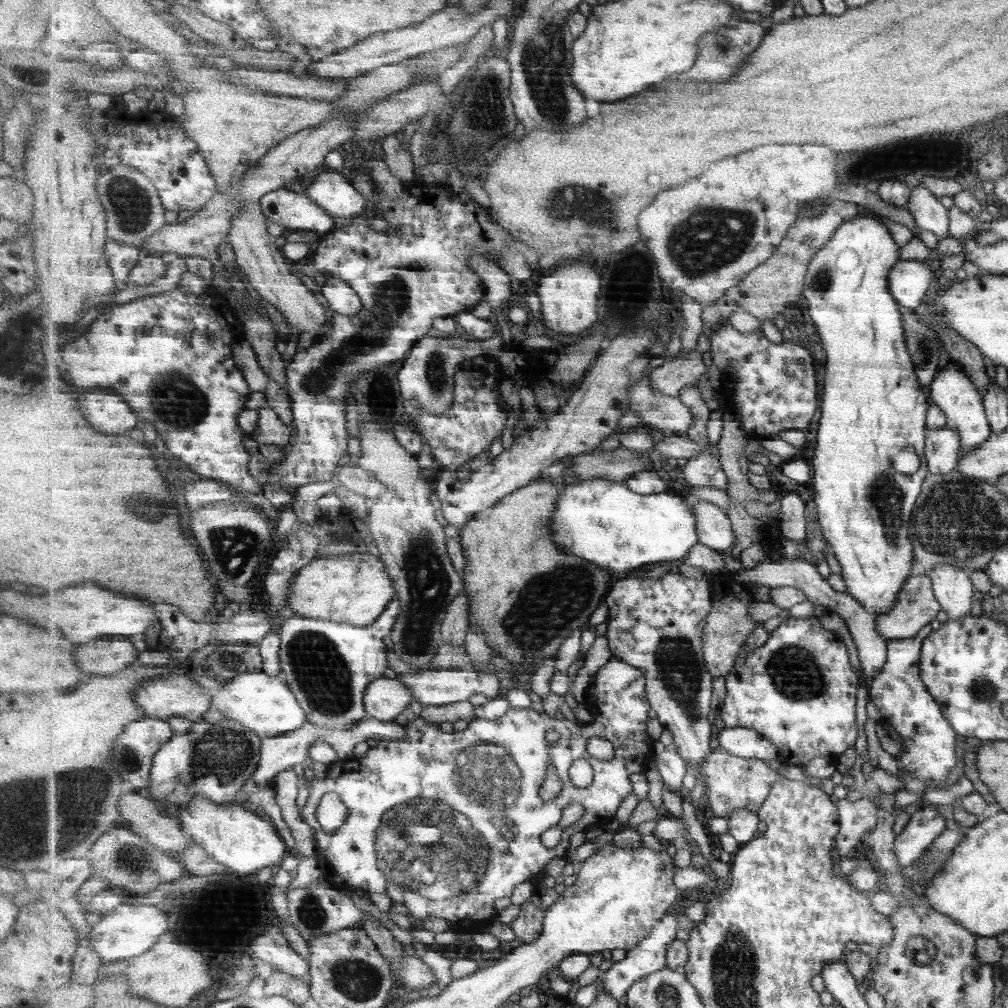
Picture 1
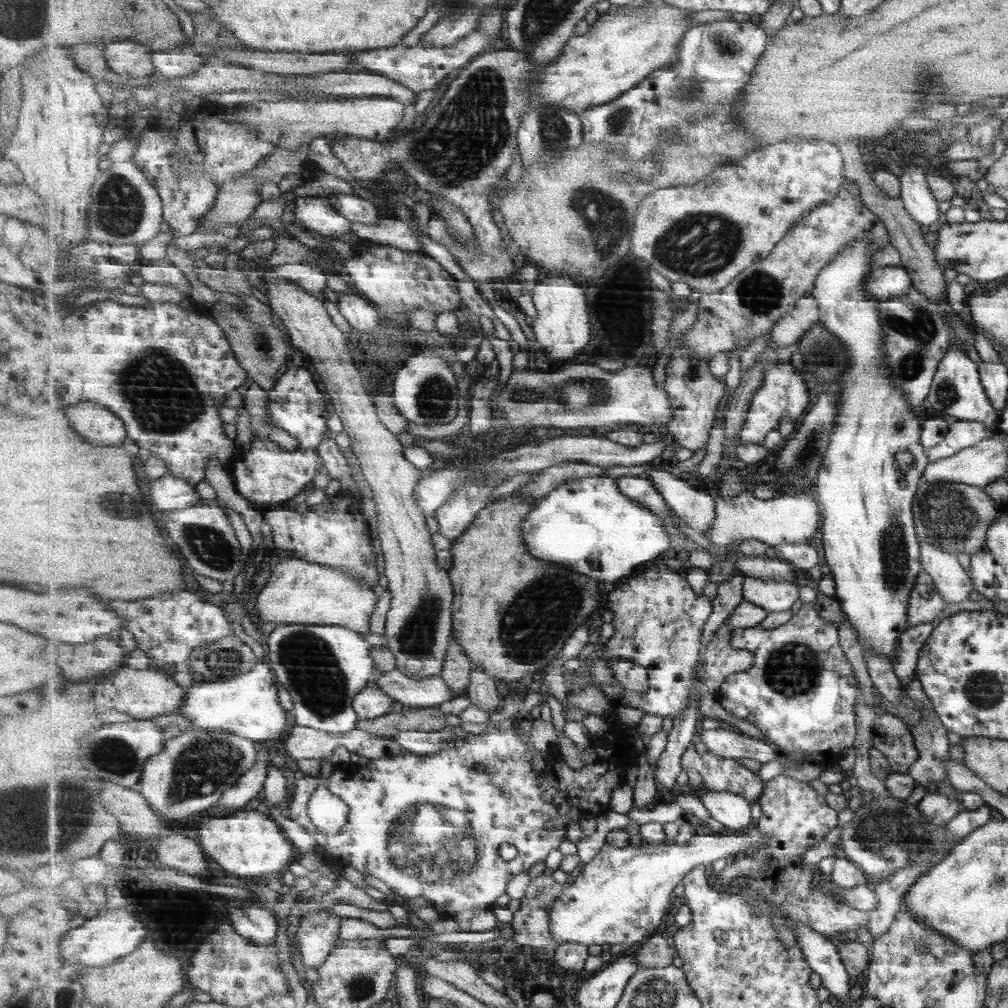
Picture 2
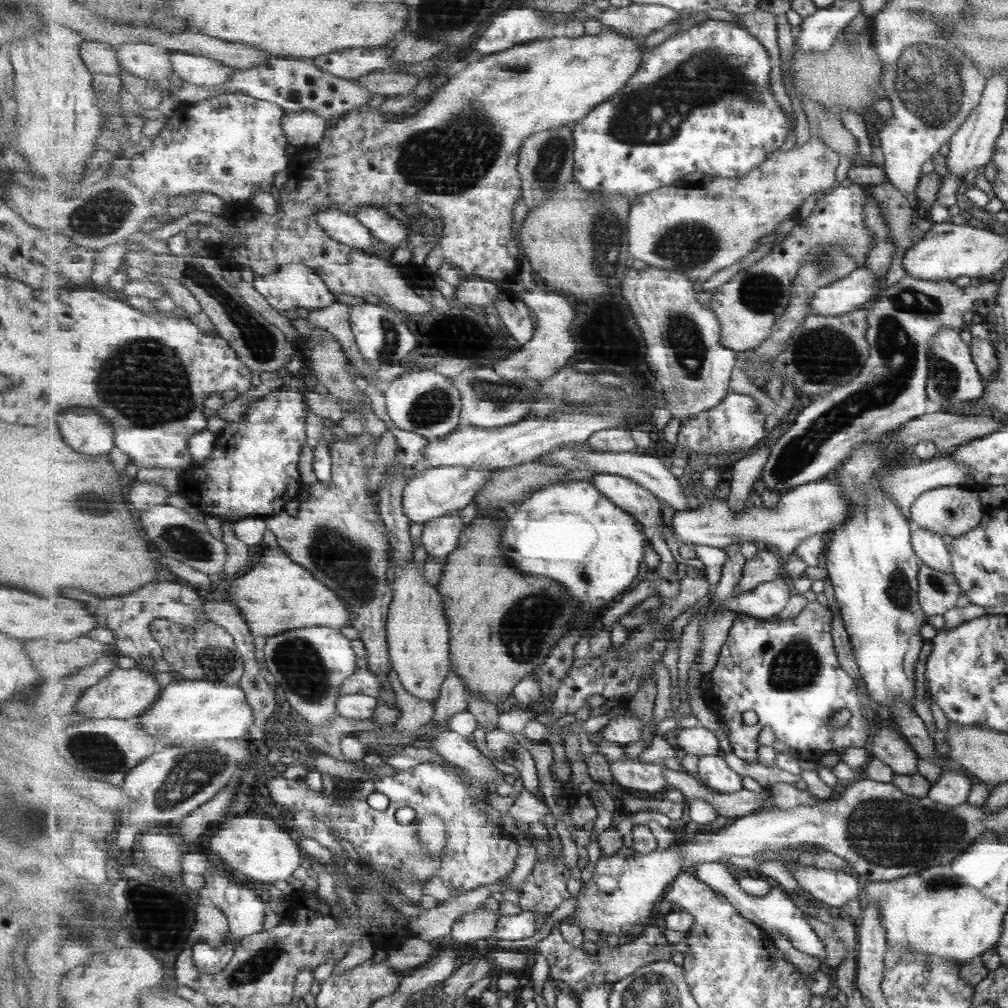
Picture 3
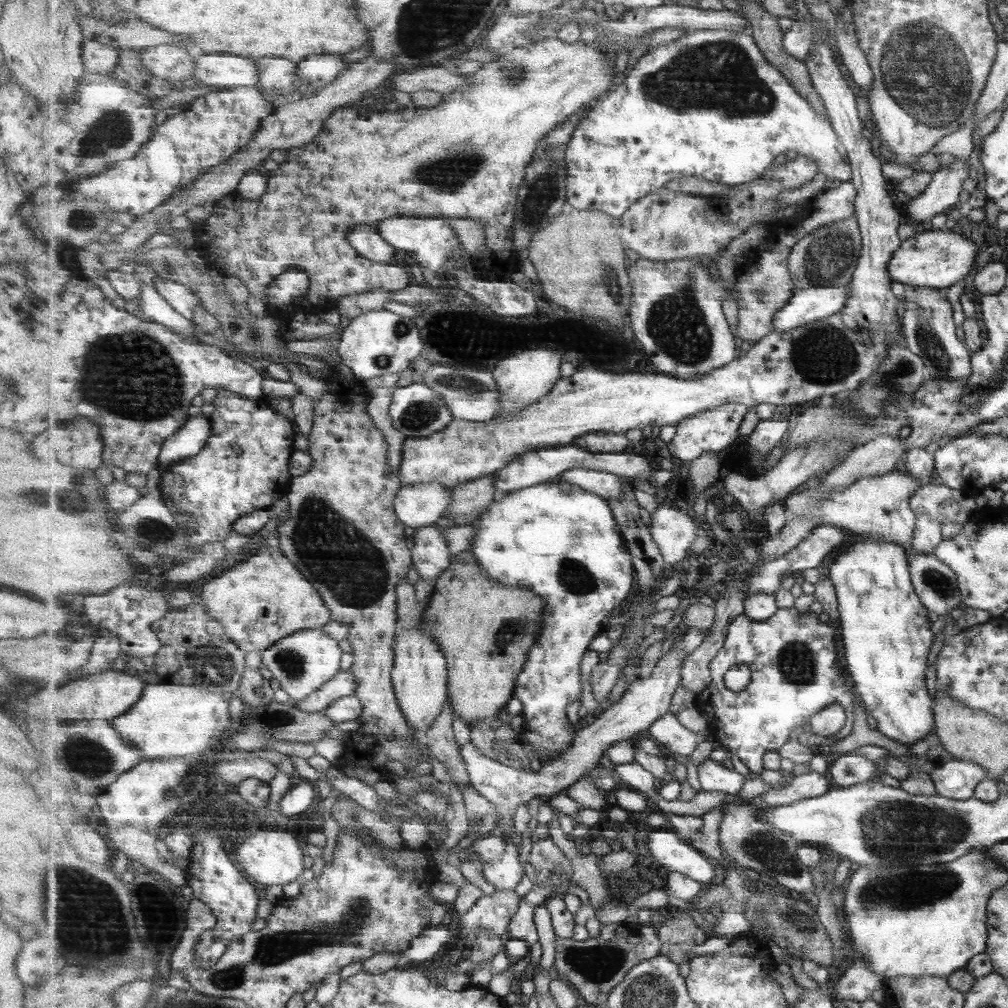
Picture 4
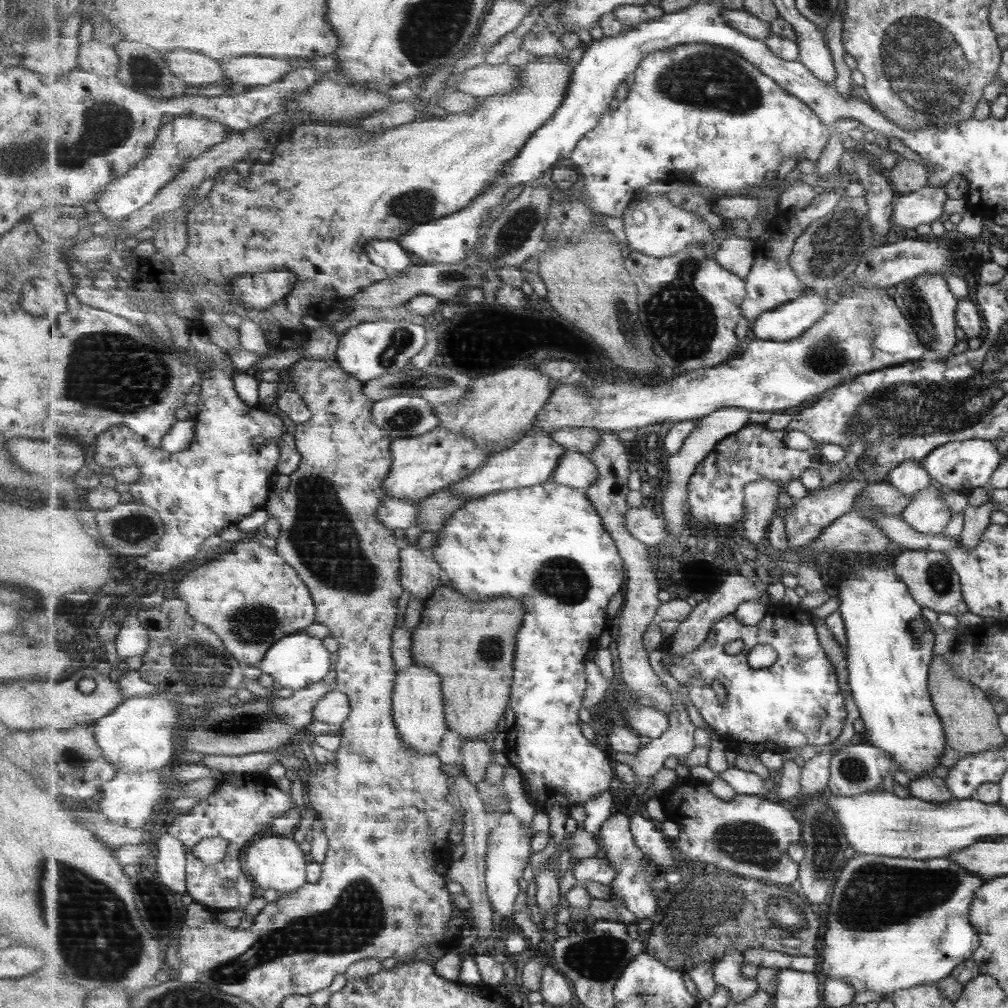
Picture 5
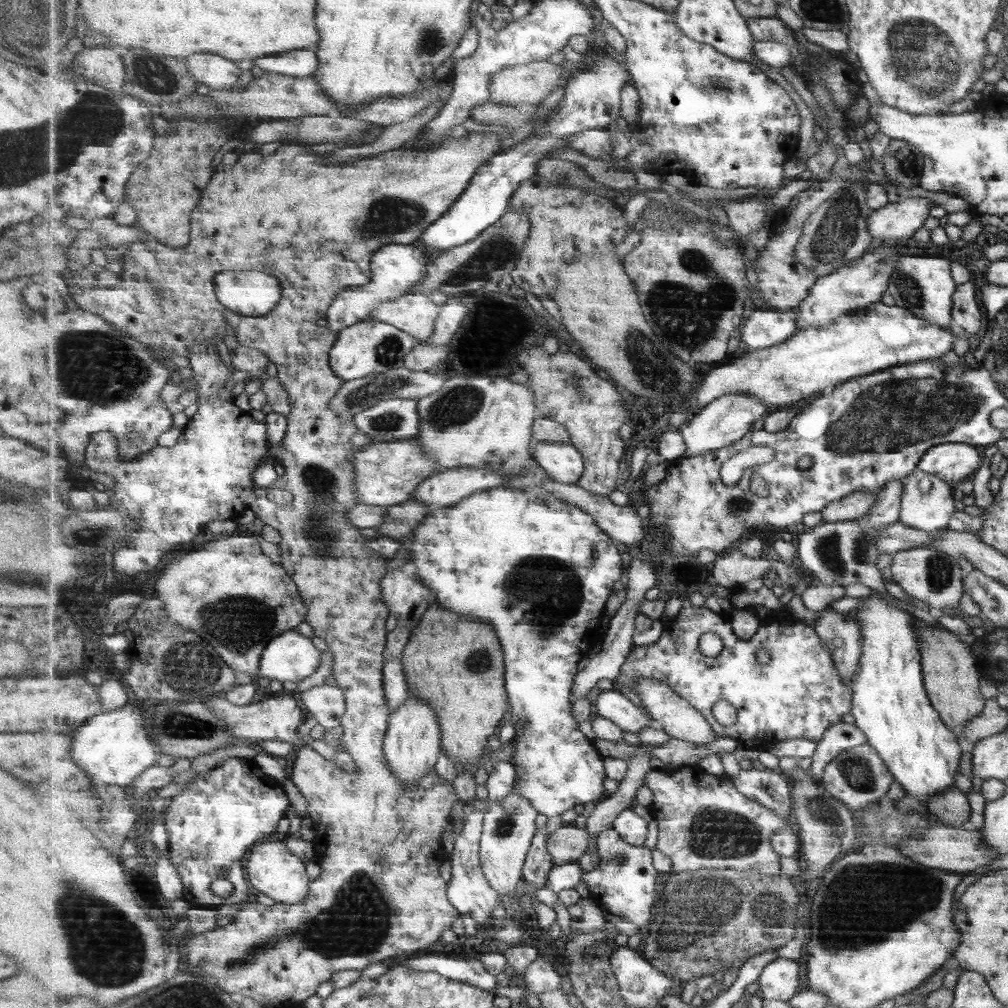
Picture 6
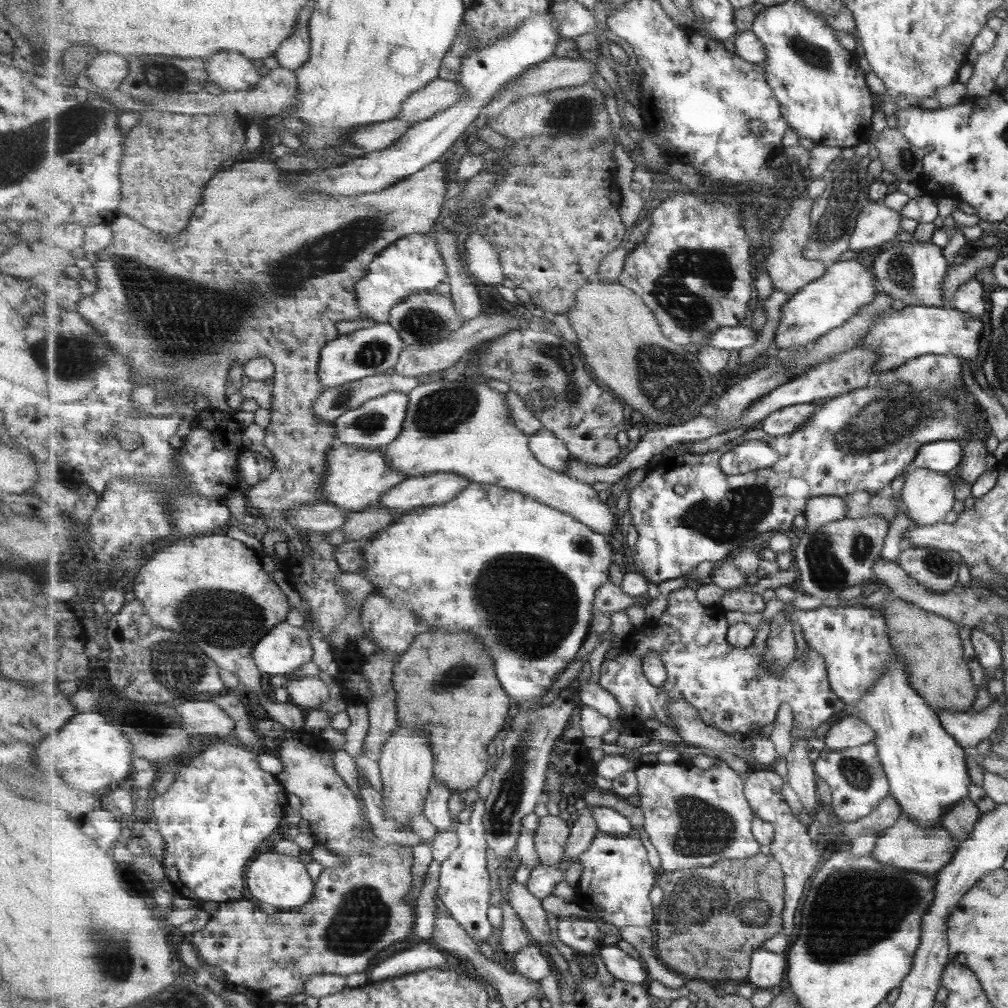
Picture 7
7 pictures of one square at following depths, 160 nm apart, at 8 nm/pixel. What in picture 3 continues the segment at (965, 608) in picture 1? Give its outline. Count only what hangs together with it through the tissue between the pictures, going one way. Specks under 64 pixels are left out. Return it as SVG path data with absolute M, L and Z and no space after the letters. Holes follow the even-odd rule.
M913 527L910 534L911 545L922 566L930 567L931 570L937 570L941 574L951 575L949 552L940 536L916 527Z

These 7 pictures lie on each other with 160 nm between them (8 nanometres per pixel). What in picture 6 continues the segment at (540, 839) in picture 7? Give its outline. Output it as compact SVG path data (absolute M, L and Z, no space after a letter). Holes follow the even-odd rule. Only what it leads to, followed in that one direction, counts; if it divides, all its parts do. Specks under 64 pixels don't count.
M568 823L551 833L547 843L553 862L557 866L577 863L581 856L587 857L593 846L594 841L586 829Z

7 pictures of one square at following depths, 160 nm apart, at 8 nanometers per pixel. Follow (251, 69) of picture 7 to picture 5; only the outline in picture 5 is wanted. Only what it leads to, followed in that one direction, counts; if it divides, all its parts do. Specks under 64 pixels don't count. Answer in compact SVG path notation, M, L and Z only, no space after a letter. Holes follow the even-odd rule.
M176 49L165 58L169 70L190 86L209 87L226 79L225 67L220 61L203 54Z

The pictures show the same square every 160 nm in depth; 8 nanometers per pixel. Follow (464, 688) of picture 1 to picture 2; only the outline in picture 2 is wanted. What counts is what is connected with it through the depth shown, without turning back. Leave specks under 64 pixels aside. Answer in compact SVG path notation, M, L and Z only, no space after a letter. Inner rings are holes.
M395 669L391 672L382 672L380 677L371 678L369 683L376 684L395 702L413 709L436 707L455 698L442 674L417 680Z

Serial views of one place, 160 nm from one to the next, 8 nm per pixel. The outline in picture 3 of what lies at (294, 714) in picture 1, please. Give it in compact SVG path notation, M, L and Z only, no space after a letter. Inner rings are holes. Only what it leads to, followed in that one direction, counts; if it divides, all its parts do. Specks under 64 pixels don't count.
M205 679L199 682L172 682L164 687L158 694L157 702L139 717L137 723L154 738L156 752L160 752L169 746L183 746L191 742L244 741L249 726L254 726L254 714L245 691L239 685Z

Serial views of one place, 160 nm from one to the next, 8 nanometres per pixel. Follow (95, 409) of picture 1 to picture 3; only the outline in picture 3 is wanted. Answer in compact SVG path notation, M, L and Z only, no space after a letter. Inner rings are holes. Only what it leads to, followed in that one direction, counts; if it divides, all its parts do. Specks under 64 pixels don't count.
M71 408L59 416L57 423L66 443L79 454L107 455L116 446L111 421L91 408Z

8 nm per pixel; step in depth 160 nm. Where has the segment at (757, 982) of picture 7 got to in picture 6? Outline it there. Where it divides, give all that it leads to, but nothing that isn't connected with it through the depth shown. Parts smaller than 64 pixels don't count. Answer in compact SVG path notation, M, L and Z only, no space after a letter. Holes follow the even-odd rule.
M777 957L767 964L758 981L762 1000L789 1002L797 992L803 990L799 961L785 957Z

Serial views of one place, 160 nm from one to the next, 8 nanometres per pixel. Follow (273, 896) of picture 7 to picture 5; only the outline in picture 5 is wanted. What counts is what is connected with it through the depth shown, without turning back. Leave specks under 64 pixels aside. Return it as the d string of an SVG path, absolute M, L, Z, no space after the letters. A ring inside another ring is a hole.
M267 835L257 844L253 844L247 852L247 864L249 876L261 889L274 889L280 892L280 896L293 893L302 889L307 882L307 860L303 858L303 850L297 846L297 842L291 835Z

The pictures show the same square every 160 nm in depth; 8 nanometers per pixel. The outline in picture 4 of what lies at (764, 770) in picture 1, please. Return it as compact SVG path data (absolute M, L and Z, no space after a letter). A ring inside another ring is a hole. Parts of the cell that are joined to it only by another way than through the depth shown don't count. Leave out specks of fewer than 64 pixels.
M709 758L698 765L698 772L702 790L709 792L716 790L726 794L741 795L741 790L748 784L743 774Z

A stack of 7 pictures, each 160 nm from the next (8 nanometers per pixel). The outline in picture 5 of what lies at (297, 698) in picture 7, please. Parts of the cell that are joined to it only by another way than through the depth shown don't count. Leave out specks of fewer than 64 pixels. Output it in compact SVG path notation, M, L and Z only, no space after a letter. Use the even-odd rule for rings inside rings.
M335 689L324 694L314 710L314 718L325 724L334 724L341 727L349 718L352 708L349 697Z

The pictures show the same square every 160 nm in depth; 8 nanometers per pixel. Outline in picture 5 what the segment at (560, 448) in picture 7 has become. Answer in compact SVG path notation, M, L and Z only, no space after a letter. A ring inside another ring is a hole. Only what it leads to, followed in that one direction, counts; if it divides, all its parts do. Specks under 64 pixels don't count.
M566 450L559 459L552 480L574 489L589 489L598 481L599 469L582 452Z

